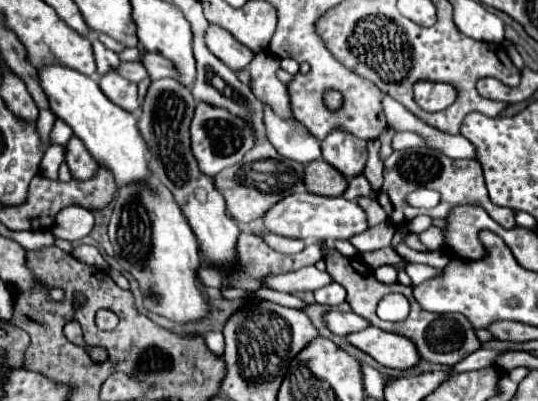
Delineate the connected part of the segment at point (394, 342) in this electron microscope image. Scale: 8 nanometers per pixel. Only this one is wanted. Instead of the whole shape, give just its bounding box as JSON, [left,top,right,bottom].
[345,326,419,370]

